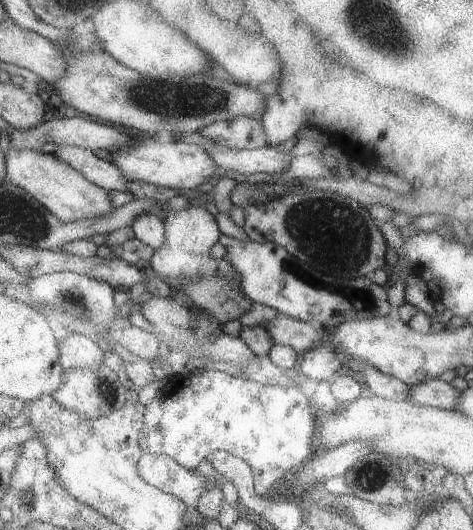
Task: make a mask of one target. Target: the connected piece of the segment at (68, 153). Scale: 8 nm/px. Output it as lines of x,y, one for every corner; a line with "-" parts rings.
64,145
60,147
56,154
58,160
72,167
82,174
91,183
106,190
116,190
116,192
126,191
127,179
124,178
121,170
110,161
99,159
89,148
80,146

